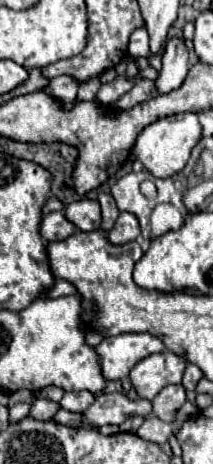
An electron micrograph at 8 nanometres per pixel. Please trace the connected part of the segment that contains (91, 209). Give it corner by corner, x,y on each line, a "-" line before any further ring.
85,198
85,200
73,202
65,208
65,216
83,232
97,230
101,226
101,206
97,200

